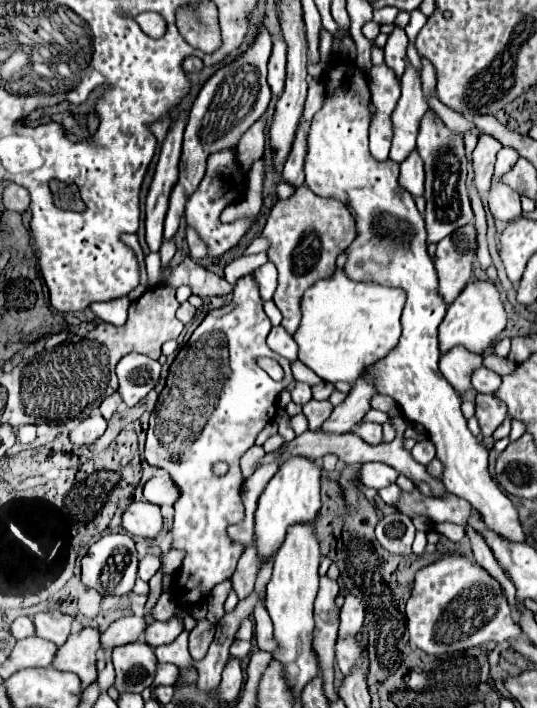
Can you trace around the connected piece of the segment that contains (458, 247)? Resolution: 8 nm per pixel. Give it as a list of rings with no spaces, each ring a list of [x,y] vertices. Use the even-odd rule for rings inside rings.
[[[462,226],[458,228],[456,232],[448,234],[446,238],[442,238],[438,242],[438,248],[436,248],[436,258],[434,258],[434,266],[438,270],[438,290],[440,294],[444,296],[446,304],[454,302],[458,298],[458,294],[466,288],[466,284],[470,282],[470,276],[472,276],[472,262],[476,258],[476,248],[478,248],[478,242],[476,242],[476,226]]]

